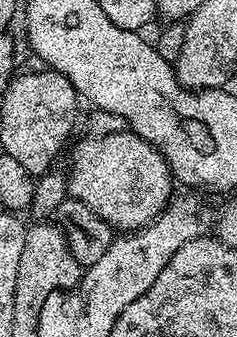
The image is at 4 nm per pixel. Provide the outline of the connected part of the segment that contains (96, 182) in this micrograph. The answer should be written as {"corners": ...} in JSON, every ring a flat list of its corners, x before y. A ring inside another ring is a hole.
{"corners":[[131,129,110,137,84,137,72,155,68,194,90,205,117,232,131,233,157,219,174,198,174,176,163,155]]}

